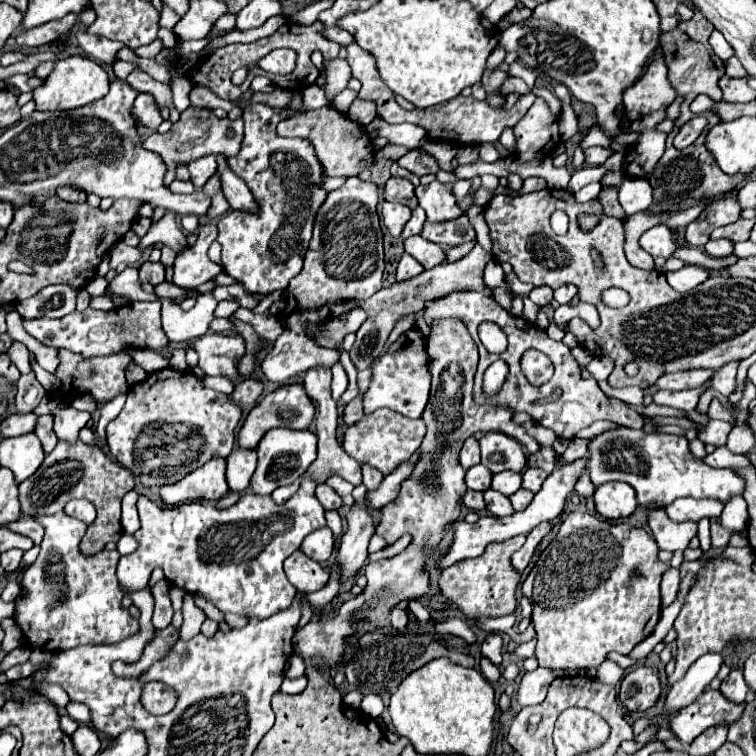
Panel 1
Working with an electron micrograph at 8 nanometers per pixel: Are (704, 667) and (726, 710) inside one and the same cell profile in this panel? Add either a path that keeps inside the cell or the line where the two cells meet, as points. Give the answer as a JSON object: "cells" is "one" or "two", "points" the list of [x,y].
{"cells":"two","points":[[668,718],[674,713],[678,713],[680,709],[690,705],[694,699],[698,698],[700,693],[703,693],[709,687]]}

